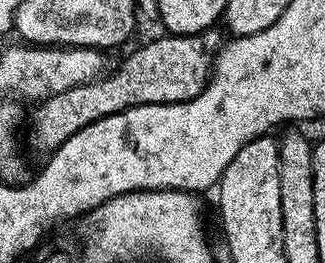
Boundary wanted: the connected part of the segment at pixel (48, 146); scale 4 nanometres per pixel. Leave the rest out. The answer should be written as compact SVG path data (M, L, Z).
M217 29L200 31L194 35L165 33L145 42L149 43L131 52L113 72L110 70L104 77L40 100L29 115L30 149L38 151L42 157L48 157L77 130L109 114L148 103L183 105L199 97L199 93L203 93L209 83L209 76L213 74L213 61L223 46L223 38Z

